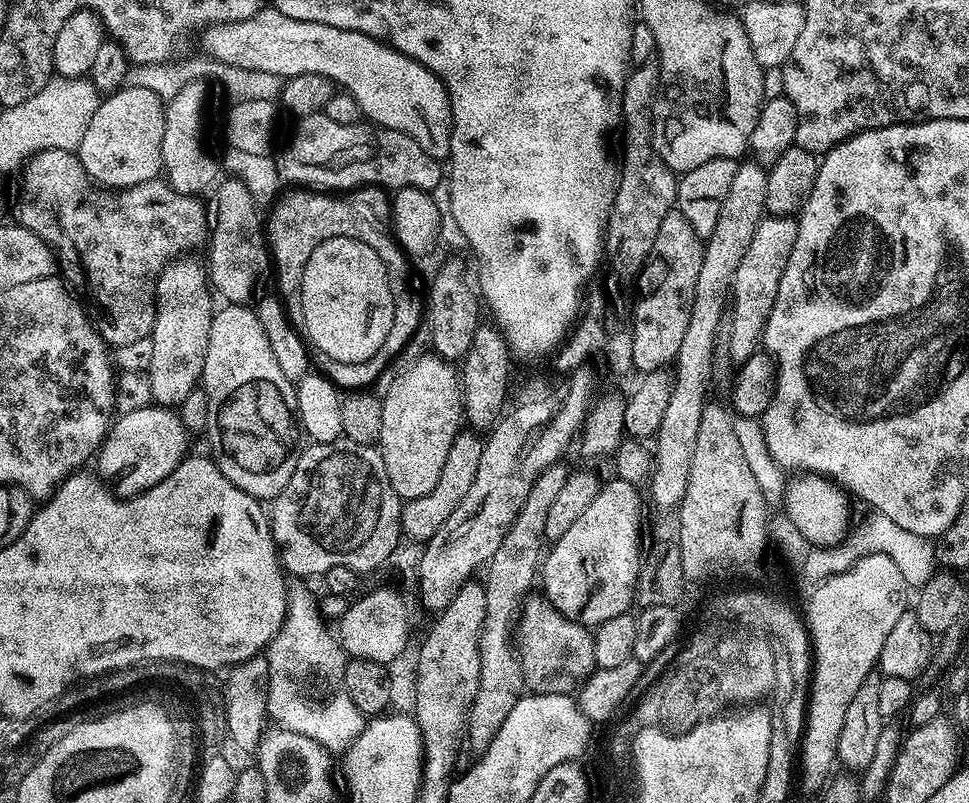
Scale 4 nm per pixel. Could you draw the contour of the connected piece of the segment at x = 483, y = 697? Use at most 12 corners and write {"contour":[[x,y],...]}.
{"contour":[[567,481],[530,486],[482,576],[486,618],[467,747],[483,754],[525,695],[514,625]]}

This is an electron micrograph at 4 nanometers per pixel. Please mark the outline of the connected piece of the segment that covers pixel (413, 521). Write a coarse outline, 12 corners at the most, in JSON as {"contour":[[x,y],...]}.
{"contour":[[462,430],[430,494],[400,509],[405,537],[426,542],[466,498],[484,440]]}

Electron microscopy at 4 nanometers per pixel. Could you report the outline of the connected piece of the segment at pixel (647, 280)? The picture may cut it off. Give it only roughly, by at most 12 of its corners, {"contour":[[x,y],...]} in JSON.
{"contour":[[662,218],[630,312],[632,367],[673,363],[705,241]]}

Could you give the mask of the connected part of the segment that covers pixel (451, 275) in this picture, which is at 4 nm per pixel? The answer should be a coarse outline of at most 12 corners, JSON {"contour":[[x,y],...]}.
{"contour":[[446,261],[426,295],[431,351],[463,361],[482,323],[477,289]]}

